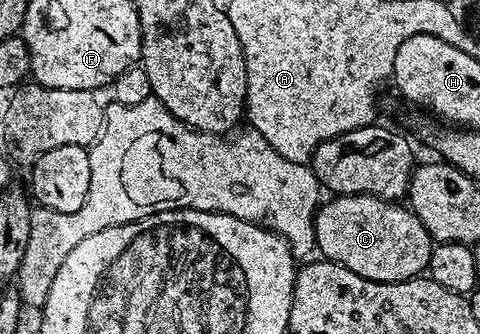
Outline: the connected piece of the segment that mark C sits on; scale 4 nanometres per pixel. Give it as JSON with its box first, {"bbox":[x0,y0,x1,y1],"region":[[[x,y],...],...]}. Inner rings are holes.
{"bbox":[316,193,434,281],"region":[[[346,193],[328,200],[316,211],[316,247],[323,260],[338,263],[354,271],[354,275],[362,275],[362,279],[371,281],[408,281],[427,270],[434,242],[407,204],[384,201],[368,193]]]}

